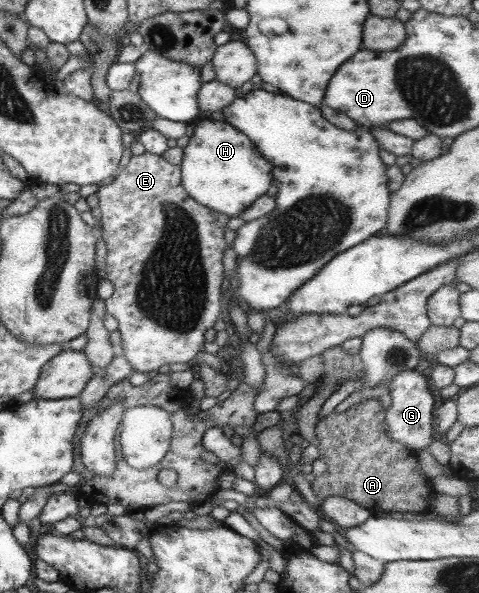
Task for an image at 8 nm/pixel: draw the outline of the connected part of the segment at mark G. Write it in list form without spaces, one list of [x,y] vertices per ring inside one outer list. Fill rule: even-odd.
[[[417,370],[402,371],[397,374],[388,386],[390,387],[390,395],[392,397],[391,408],[386,410],[386,422],[390,427],[391,437],[409,447],[414,451],[427,448],[438,439],[438,435],[434,431],[433,409],[435,409],[435,401],[433,394],[427,384],[427,379],[421,372]]]

